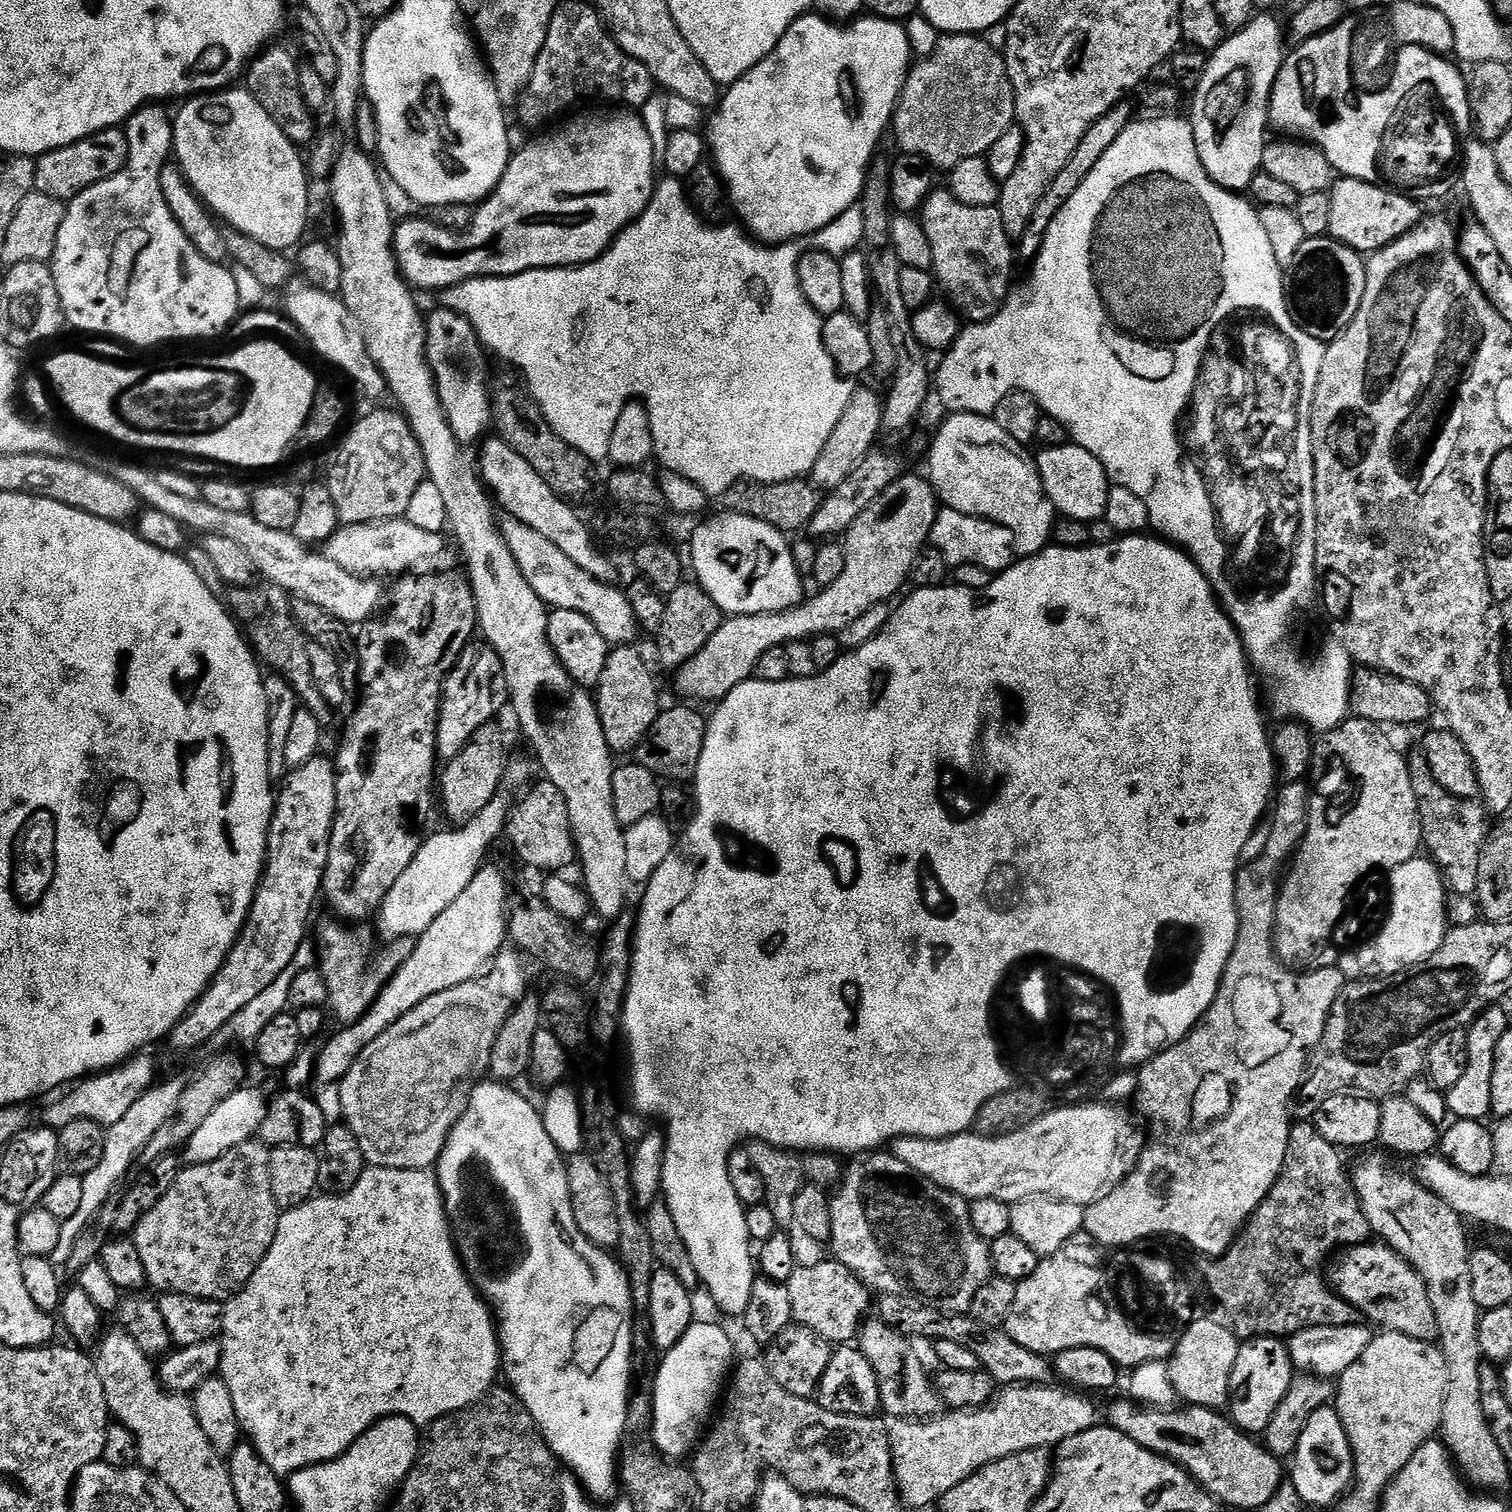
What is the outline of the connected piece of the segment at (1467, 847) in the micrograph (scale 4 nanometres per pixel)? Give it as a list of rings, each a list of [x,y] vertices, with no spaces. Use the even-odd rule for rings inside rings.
[[[1416,752],[1412,756],[1410,754],[1407,761],[1423,826],[1423,845],[1432,852],[1431,859],[1442,871],[1451,893],[1465,898],[1473,897],[1477,890],[1481,850],[1490,831],[1487,809],[1479,801],[1460,800],[1440,786],[1422,752]]]

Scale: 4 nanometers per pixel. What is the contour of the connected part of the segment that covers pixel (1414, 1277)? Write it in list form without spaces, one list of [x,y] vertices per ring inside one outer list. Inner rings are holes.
[[[1365,1242],[1356,1245],[1355,1248],[1347,1249],[1343,1253],[1344,1260],[1331,1265],[1330,1287],[1332,1291],[1342,1296],[1344,1301],[1359,1315],[1361,1312],[1365,1316],[1363,1317],[1365,1321],[1373,1320],[1373,1322],[1368,1322],[1373,1325],[1381,1324],[1379,1326],[1381,1329],[1406,1334],[1410,1338],[1419,1340],[1438,1341],[1438,1318],[1434,1318],[1434,1306],[1430,1306],[1430,1294],[1426,1290],[1426,1282],[1422,1282],[1414,1266],[1410,1266],[1410,1262],[1406,1262],[1406,1258],[1402,1258],[1393,1248],[1383,1242],[1372,1243]]]

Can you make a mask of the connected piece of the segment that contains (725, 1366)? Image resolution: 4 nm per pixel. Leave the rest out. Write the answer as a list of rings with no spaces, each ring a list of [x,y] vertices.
[[[694,1322],[690,1330],[682,1334],[682,1342],[678,1342],[663,1353],[656,1369],[652,1427],[656,1449],[663,1456],[687,1457],[697,1447],[709,1423],[708,1415],[712,1411],[712,1415],[717,1411],[718,1401],[725,1391],[726,1381],[733,1368],[732,1340],[728,1337],[727,1330],[720,1324]]]

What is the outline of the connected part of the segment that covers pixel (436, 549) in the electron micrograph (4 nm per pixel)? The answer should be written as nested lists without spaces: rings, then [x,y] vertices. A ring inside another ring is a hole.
[[[401,518],[383,520],[377,524],[343,525],[322,545],[322,551],[326,558],[330,558],[330,562],[338,562],[342,570],[355,576],[381,578],[415,574],[420,578],[428,578],[447,569],[444,567],[448,564],[448,548],[444,545],[444,538],[439,532],[418,530],[418,526]]]

